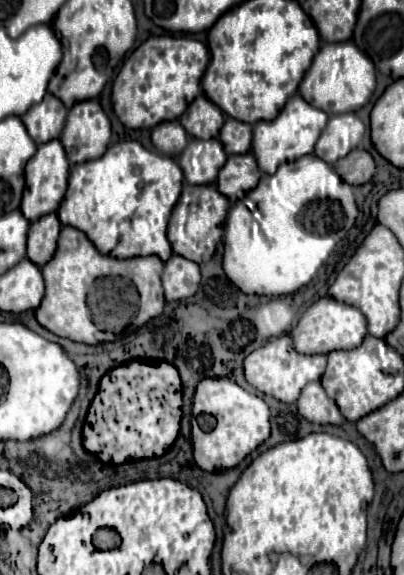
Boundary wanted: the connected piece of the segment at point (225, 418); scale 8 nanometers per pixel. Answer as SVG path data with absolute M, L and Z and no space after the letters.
M209 378L197 384L193 416L199 416L203 412L217 418L217 426L211 432L201 432L201 428L193 428L193 458L197 466L207 472L225 472L235 468L271 434L269 406L259 396L245 392L237 382L229 378Z

